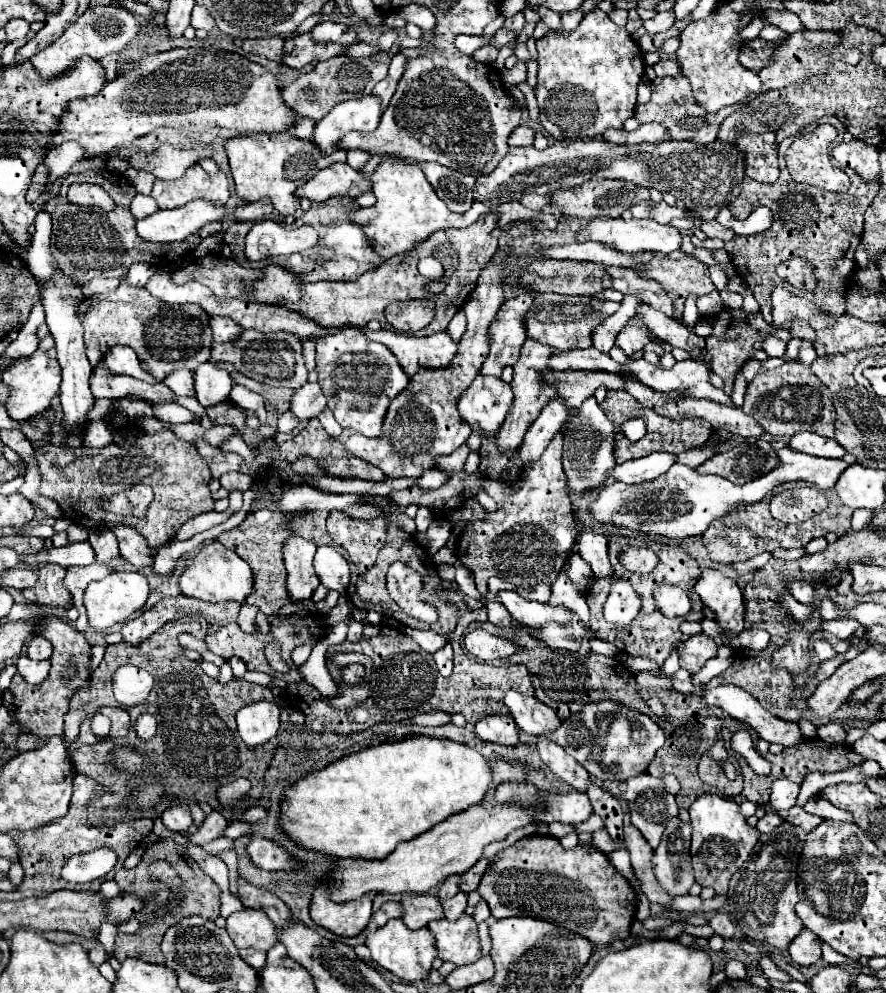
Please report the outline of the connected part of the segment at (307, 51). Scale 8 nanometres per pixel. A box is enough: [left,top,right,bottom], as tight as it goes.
[282,34,346,68]

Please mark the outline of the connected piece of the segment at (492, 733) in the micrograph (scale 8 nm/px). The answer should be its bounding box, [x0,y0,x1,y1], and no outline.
[476,716,518,746]

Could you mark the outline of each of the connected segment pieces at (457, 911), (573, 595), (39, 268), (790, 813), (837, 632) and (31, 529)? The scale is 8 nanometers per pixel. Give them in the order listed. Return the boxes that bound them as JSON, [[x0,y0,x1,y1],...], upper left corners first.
[[442,892,468,920],[548,570,590,632],[26,212,56,278],[778,806,822,832],[822,618,860,640],[18,524,55,539]]

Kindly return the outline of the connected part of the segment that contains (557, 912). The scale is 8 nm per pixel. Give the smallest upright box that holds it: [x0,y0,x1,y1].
[476,834,638,946]

